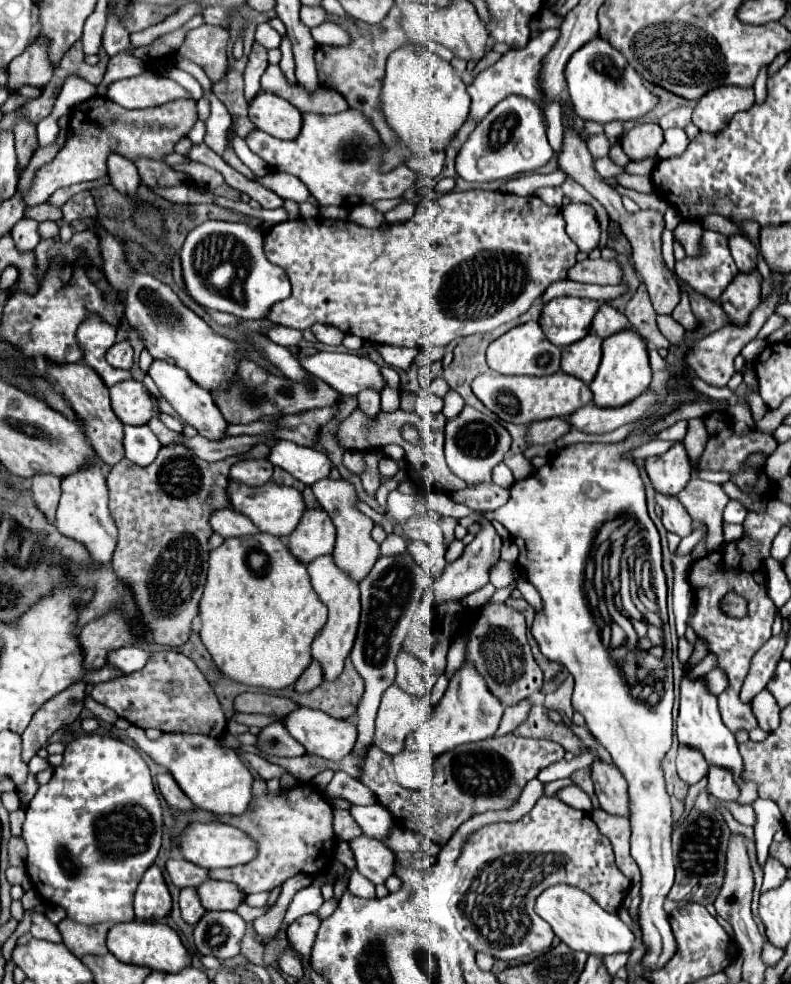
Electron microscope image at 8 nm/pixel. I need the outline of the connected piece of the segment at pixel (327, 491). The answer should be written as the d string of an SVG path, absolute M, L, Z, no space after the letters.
M325 477L325 479L319 479L317 483L313 483L311 489L313 489L313 495L319 501L319 505L331 515L331 519L337 527L337 543L335 543L335 549L333 549L335 563L343 571L347 571L355 581L361 581L365 577L365 573L371 571L371 567L375 565L375 561L381 553L379 553L379 543L375 543L373 537L371 537L371 529L375 525L373 519L369 519L367 515L363 515L357 509L359 497L357 497L355 485L347 479L343 479L343 477L341 479Z

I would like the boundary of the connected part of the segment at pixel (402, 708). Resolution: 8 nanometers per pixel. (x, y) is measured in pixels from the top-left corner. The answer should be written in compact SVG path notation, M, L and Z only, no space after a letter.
M397 683L383 693L375 719L375 741L379 749L389 755L405 749L405 737L429 715L429 695L431 685L423 697L415 697L405 693Z

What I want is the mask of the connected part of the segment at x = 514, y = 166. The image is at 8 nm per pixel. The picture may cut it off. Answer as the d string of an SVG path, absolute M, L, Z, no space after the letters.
M507 97L489 115L477 123L461 147L455 169L465 181L495 181L507 179L519 173L530 172L545 165L553 157L553 149L545 133L545 115L535 101L527 97Z

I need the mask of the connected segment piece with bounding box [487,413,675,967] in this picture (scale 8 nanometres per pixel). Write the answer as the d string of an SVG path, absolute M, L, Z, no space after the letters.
M653 413L619 443L575 443L559 449L543 467L537 469L535 477L515 481L509 489L509 501L487 515L489 521L497 519L511 533L515 545L519 547L517 563L525 571L527 581L541 595L543 607L535 613L535 621L531 625L531 633L541 653L569 669L575 679L573 709L585 717L587 729L611 753L615 767L627 781L631 855L643 877L639 925L643 931L643 943L649 945L649 951L643 957L643 965L647 967L661 967L675 953L675 937L663 909L663 901L675 879L675 865L671 853L673 817L661 767L673 740L674 683L671 677L663 679L663 693L653 707L647 707L631 697L617 665L609 657L609 651L601 647L601 633L583 593L583 577L591 543L601 525L619 515L633 517L643 529L643 541L647 543L651 561L653 589L661 615L664 647L666 651L671 650L668 589L661 563L661 539L647 513L645 485L639 467L633 459L625 457L629 451L655 441L657 433L653 433L651 427L667 415L669 413Z

